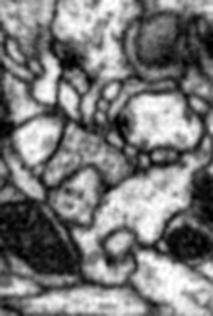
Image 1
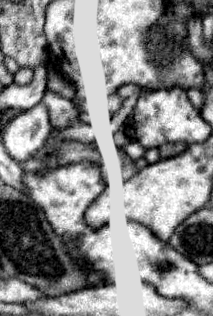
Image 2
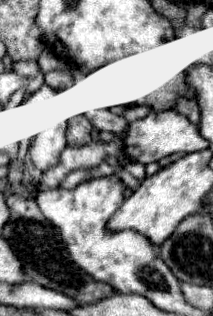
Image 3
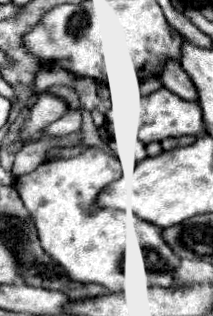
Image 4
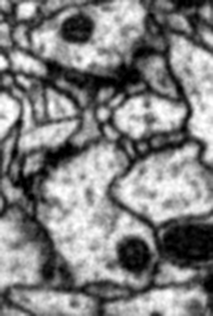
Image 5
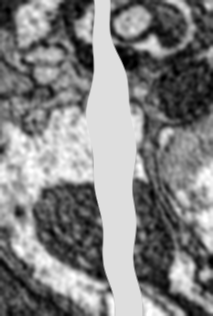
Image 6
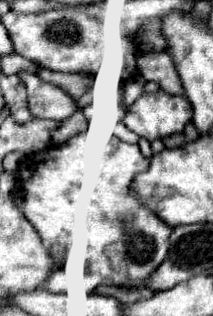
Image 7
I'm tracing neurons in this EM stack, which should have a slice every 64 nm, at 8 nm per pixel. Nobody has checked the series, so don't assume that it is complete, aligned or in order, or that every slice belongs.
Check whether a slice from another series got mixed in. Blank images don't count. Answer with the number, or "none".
6

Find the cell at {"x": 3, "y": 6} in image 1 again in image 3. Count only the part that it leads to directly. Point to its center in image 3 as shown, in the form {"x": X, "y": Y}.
{"x": 15, "y": 18}

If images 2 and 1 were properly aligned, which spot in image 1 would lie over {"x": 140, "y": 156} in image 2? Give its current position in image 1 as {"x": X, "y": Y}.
{"x": 132, "y": 156}

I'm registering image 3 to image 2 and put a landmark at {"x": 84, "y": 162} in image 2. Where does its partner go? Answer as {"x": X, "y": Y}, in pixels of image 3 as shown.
{"x": 101, "y": 184}

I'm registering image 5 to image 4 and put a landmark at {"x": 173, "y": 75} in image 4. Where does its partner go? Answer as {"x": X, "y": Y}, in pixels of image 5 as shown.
{"x": 162, "y": 77}

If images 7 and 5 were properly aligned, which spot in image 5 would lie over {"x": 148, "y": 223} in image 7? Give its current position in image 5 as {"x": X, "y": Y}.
{"x": 132, "y": 220}

